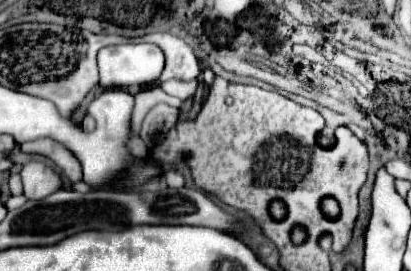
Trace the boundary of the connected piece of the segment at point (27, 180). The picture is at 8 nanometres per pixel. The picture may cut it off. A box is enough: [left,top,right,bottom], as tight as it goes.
[21,162,61,200]

